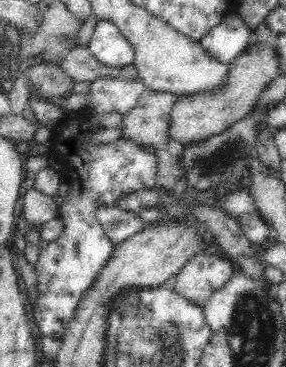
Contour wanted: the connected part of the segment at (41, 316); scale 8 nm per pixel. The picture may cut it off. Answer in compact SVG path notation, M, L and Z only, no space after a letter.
M103 76L94 79L85 94L85 105L65 117L63 128L52 130L46 155L60 165L59 172L67 186L67 201L58 209L60 234L40 249L39 257L32 265L37 274L33 319L42 337L62 341L83 295L93 287L97 275L115 252L117 246L98 223L97 211L105 207L116 208L127 194L158 186L159 156L153 148L123 137L107 143L91 140L93 135L103 131L101 121L107 115L129 115L144 90L145 82L141 78Z

